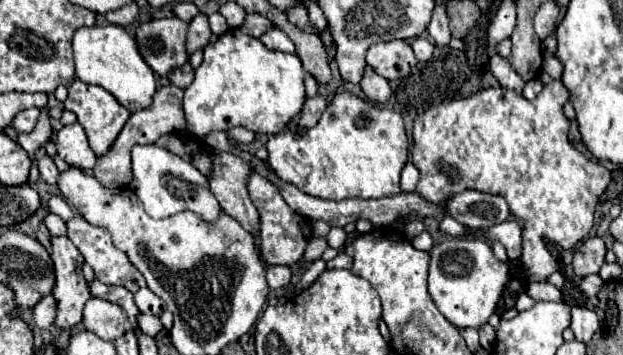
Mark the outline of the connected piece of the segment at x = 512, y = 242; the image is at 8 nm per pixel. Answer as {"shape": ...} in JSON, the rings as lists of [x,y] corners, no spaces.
{"shape":[[[507,220],[501,222],[493,228],[487,230],[485,234],[489,240],[499,240],[507,248],[509,260],[519,260],[521,258],[521,224],[517,220]]]}

